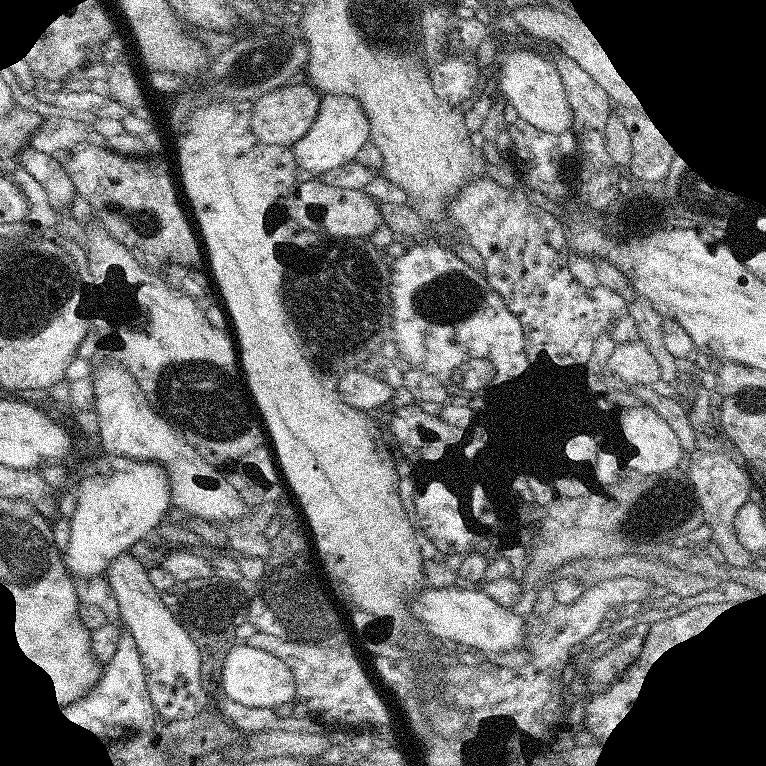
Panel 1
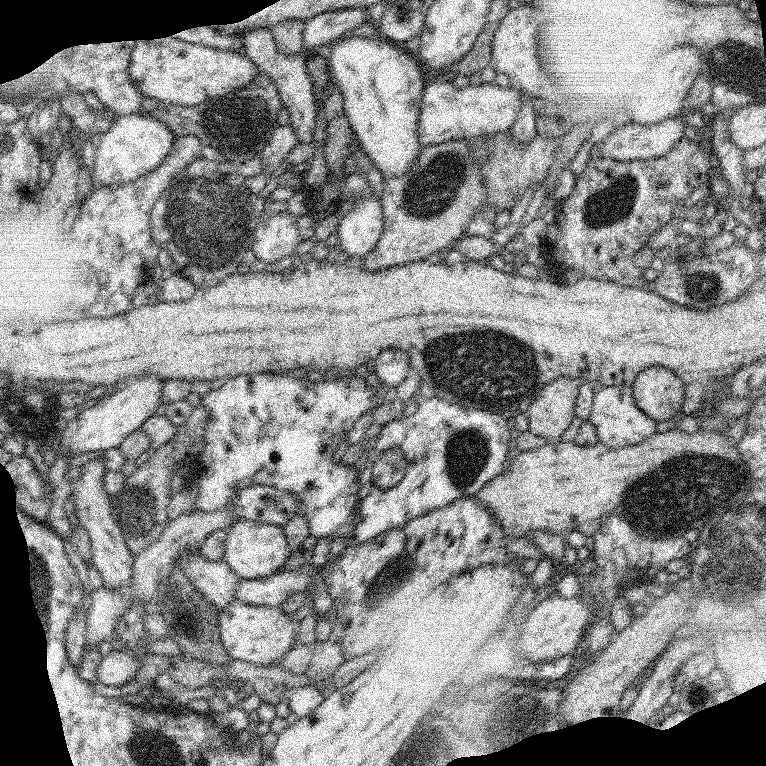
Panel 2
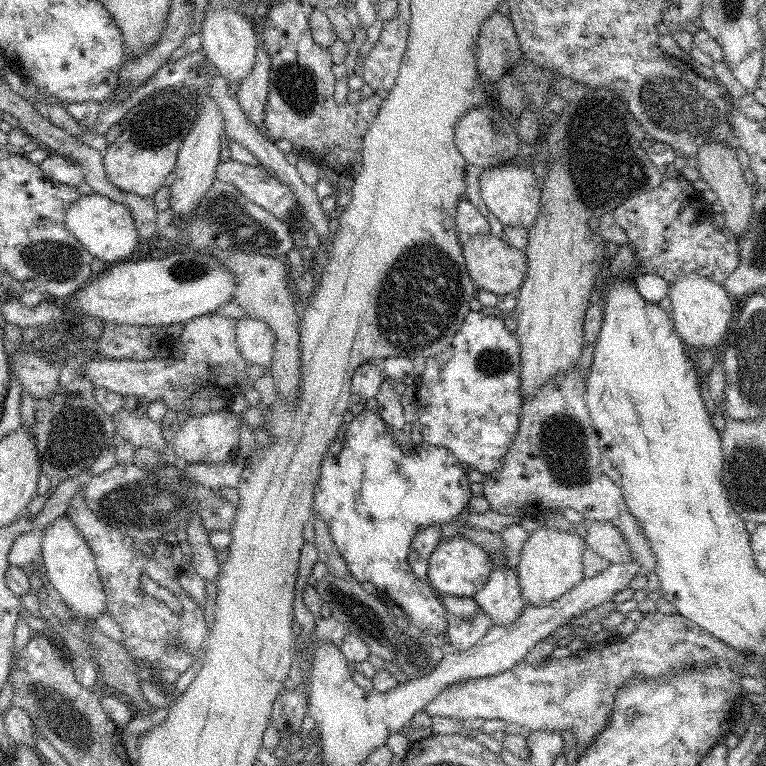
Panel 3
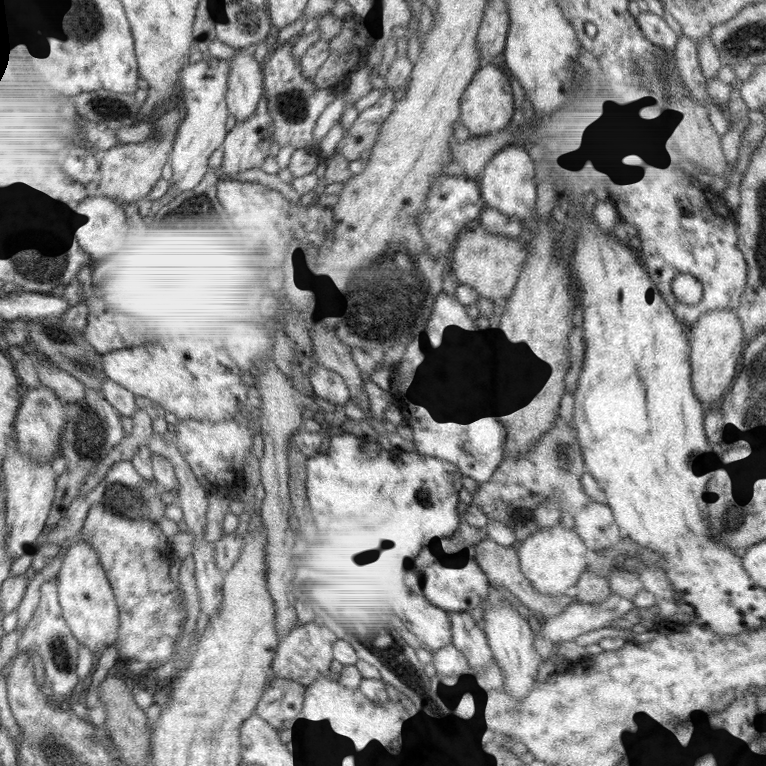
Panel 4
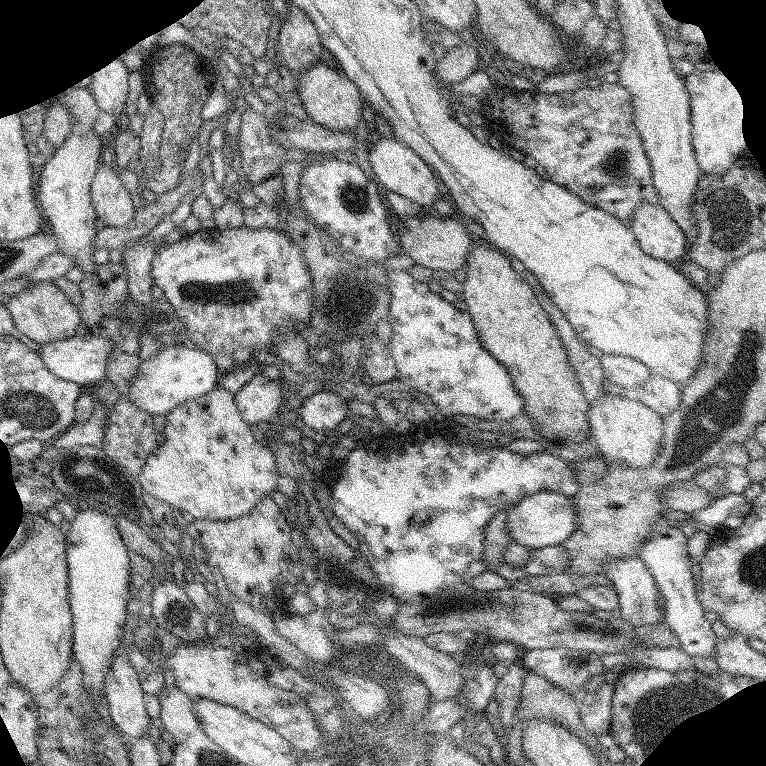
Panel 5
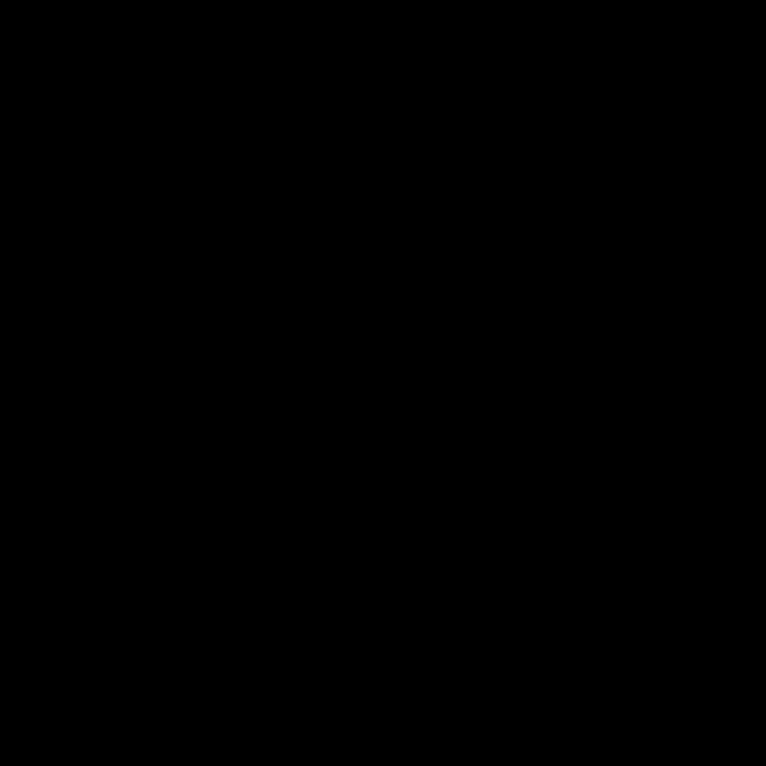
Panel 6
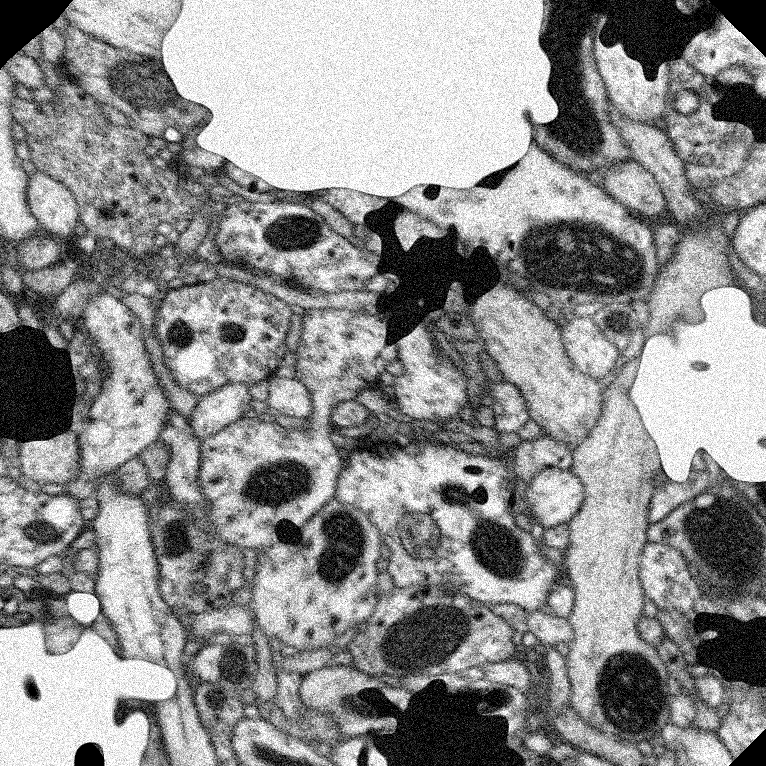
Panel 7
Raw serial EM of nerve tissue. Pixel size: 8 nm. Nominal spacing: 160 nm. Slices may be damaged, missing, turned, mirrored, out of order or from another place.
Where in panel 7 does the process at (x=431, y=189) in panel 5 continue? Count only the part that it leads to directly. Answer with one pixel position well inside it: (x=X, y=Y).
(x=364, y=206)

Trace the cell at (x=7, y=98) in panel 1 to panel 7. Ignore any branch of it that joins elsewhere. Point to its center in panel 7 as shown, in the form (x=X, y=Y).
(x=52, y=204)

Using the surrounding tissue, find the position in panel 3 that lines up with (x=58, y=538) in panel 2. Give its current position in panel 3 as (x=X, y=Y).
(x=425, y=739)

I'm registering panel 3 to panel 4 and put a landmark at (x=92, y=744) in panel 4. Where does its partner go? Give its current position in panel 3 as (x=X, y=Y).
(x=116, y=732)

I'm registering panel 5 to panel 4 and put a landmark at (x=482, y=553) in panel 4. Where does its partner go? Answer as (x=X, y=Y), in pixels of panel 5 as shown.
(x=564, y=472)

